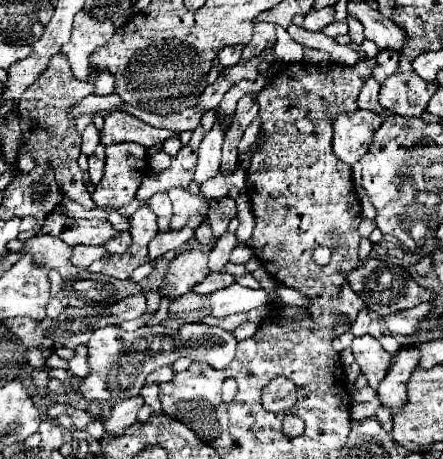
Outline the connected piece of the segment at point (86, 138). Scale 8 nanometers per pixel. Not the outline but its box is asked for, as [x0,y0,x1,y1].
[81,123,99,155]

